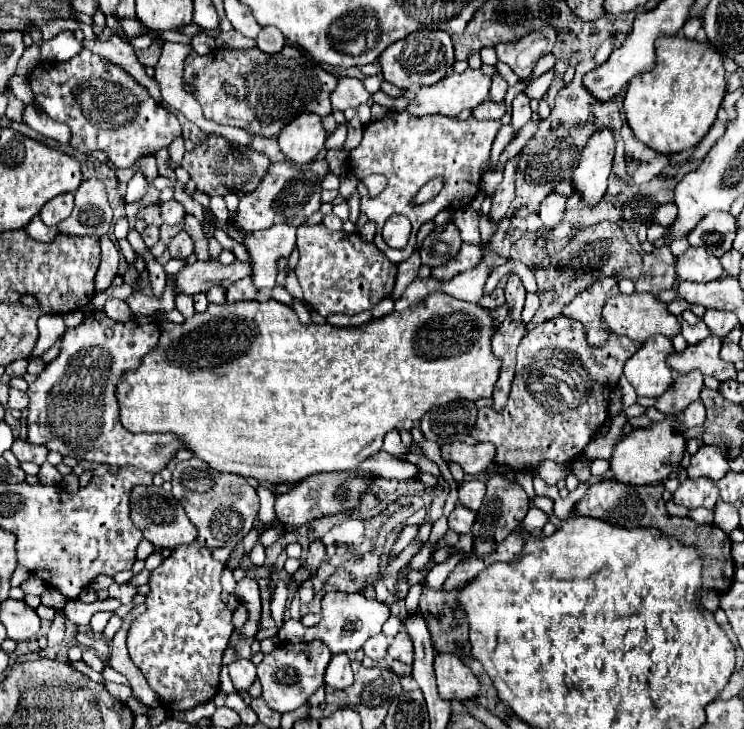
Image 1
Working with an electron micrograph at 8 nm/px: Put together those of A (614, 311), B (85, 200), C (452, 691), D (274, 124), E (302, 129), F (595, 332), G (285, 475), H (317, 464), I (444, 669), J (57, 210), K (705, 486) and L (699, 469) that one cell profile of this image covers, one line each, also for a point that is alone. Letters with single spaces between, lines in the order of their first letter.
A
B
C I
D
E
F
G H
J
K
L

